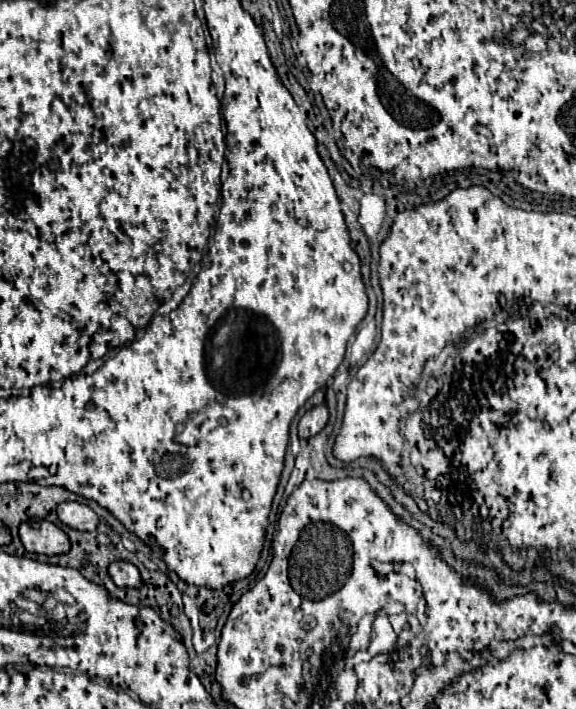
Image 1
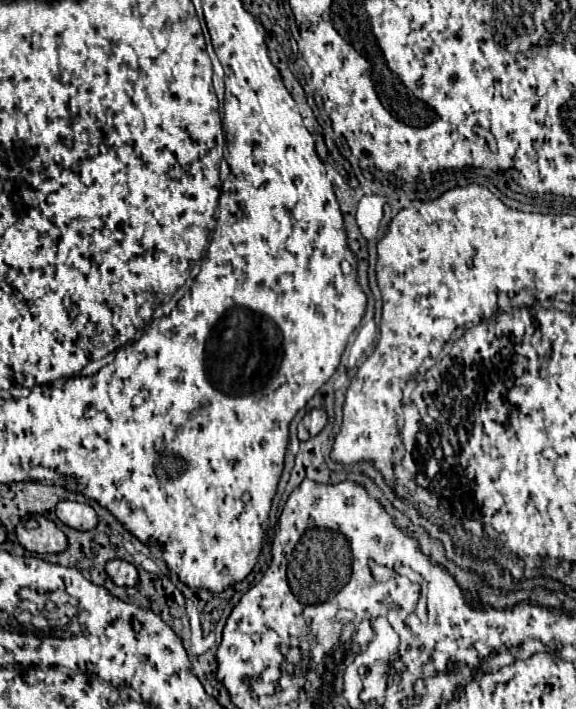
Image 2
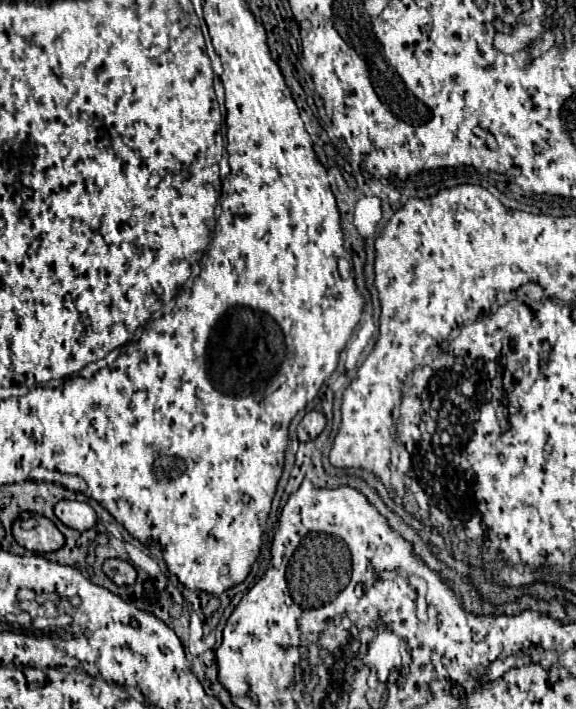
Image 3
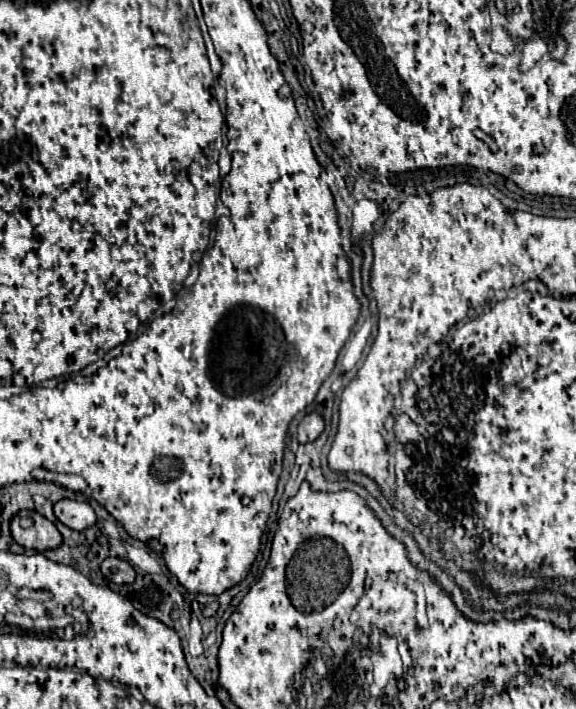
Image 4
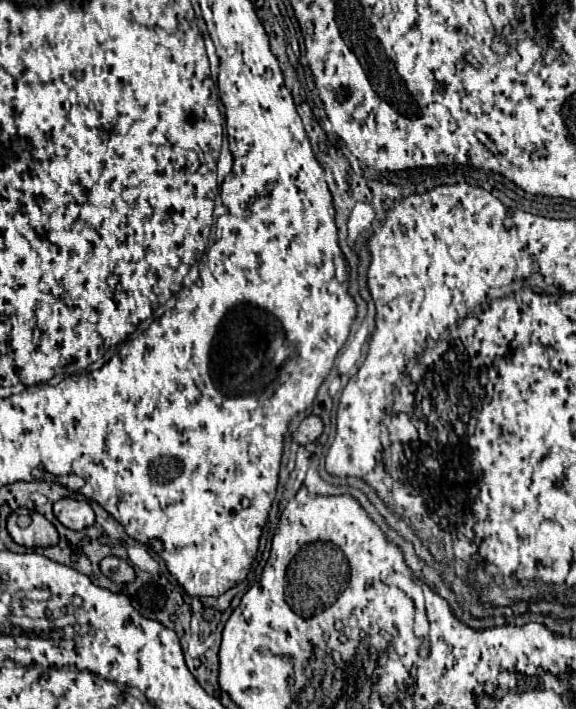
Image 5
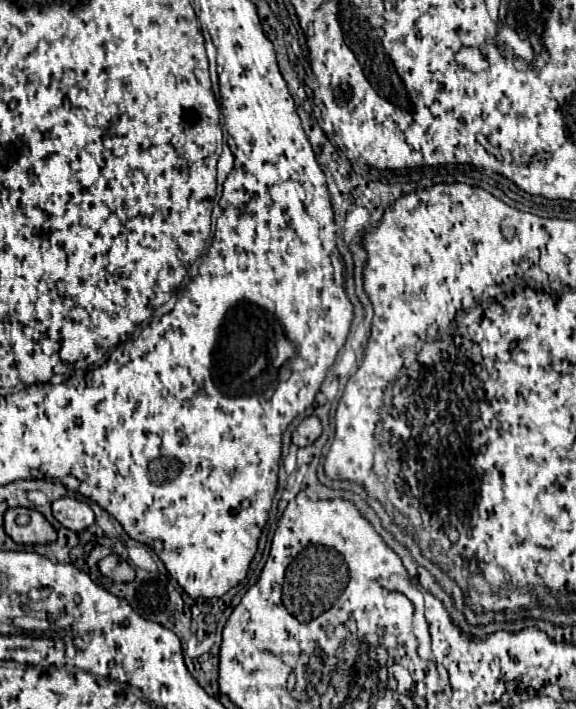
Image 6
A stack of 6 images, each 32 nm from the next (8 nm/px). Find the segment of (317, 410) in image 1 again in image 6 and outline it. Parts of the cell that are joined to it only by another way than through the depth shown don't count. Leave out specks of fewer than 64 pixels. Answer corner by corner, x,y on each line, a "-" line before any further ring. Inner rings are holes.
308,416
308,418
304,418
304,420
300,422
300,426
296,428
296,432
294,432
294,436
292,436
292,442
294,442
296,446
308,446
308,444
312,444
320,434
322,434
322,424
320,424
320,420
318,420
316,416

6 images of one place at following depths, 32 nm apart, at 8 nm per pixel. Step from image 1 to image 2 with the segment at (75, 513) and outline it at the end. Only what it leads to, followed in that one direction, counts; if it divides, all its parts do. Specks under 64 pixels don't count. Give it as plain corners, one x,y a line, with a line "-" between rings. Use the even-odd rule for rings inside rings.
62,500
56,506
56,514
66,526
76,528
76,530
94,530
98,524
98,516
94,508
88,504
80,504
80,502

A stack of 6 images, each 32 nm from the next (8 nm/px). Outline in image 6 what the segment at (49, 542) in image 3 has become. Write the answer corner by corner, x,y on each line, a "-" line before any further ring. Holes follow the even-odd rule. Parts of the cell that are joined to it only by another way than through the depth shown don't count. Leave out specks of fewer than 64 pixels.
10,508
4,516
4,528
16,544
36,546
56,542
54,526
40,512
30,508
-
22,516
28,516
26,524
20,520

